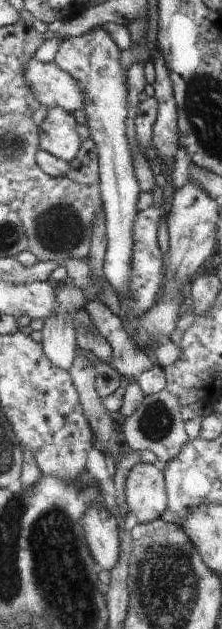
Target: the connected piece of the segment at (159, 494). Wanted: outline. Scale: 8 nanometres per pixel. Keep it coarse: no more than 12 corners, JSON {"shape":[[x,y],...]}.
{"shape":[[136,465],[126,483],[138,524],[169,509],[161,465]]}

